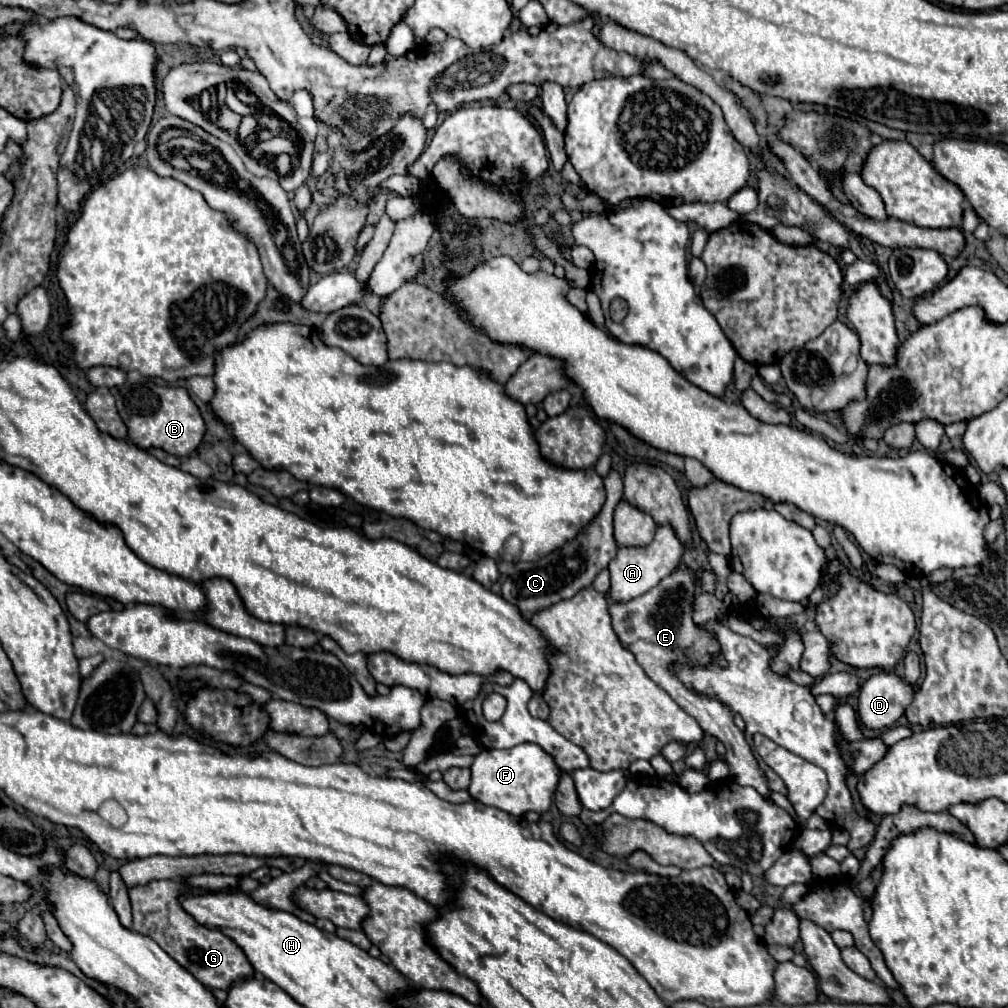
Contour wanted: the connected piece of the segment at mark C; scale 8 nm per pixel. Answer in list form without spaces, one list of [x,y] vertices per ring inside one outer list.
[[[611,470],[603,478],[603,484],[605,484],[605,492],[607,492],[603,508],[573,540],[565,542],[557,550],[553,550],[547,556],[539,558],[537,562],[517,562],[513,574],[505,580],[505,584],[501,588],[501,596],[507,602],[515,604],[523,612],[523,616],[529,618],[533,612],[537,612],[537,610],[541,610],[545,606],[551,606],[551,604],[555,604],[559,600],[571,598],[581,588],[591,586],[593,578],[615,556],[617,542],[613,538],[613,512],[615,512],[615,506],[623,498],[623,480],[621,480],[617,470]]]

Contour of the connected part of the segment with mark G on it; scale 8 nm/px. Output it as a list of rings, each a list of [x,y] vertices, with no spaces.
[[[149,882],[149,886],[133,886],[129,890],[133,906],[131,930],[153,938],[173,960],[177,960],[189,974],[193,974],[203,986],[227,990],[241,978],[255,976],[253,966],[245,958],[243,950],[219,930],[209,930],[197,924],[177,902],[177,896],[187,888],[183,882]]]

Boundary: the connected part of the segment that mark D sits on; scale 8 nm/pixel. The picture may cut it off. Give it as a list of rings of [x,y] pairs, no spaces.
[[[893,672],[871,676],[859,692],[859,722],[867,730],[885,730],[893,726],[913,698],[913,688],[901,682]]]

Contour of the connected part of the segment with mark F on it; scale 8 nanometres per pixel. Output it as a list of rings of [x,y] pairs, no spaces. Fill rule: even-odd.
[[[519,744],[509,750],[483,750],[471,764],[469,794],[473,800],[495,806],[511,816],[523,816],[527,812],[545,812],[551,804],[551,796],[557,788],[561,770],[553,758],[537,744]]]

